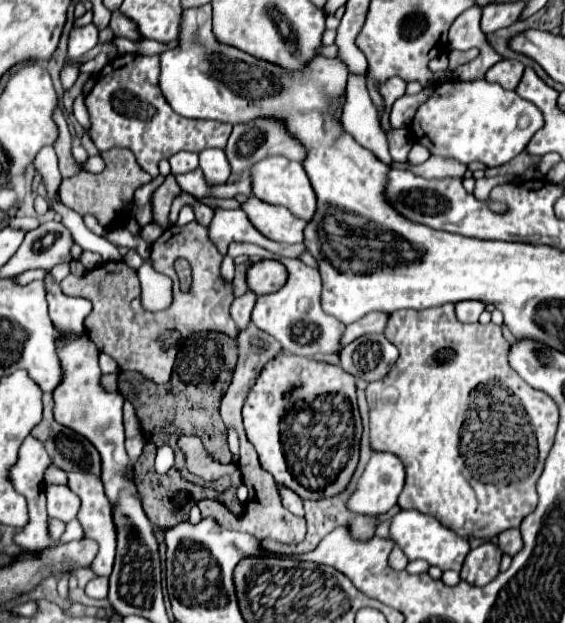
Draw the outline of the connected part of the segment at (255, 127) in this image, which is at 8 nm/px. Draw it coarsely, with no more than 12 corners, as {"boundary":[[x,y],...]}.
{"boundary":[[277,118],[233,126],[227,158],[245,172],[281,154],[303,162],[307,150]]}

